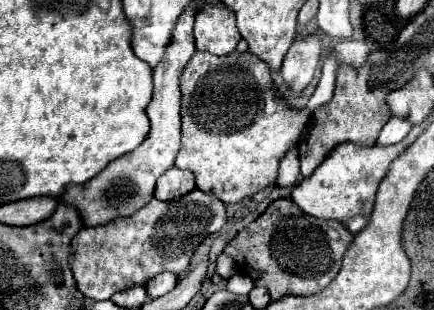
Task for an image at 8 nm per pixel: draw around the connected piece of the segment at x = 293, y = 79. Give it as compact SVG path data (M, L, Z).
M312 34L308 38L298 38L288 50L282 66L282 78L292 92L298 94L312 82L322 52L320 44L320 38Z

